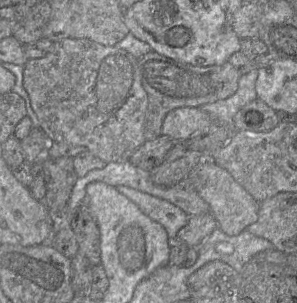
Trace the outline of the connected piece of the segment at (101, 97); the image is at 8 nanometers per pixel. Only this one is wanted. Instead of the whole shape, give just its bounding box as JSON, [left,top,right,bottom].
[23,39,148,162]

